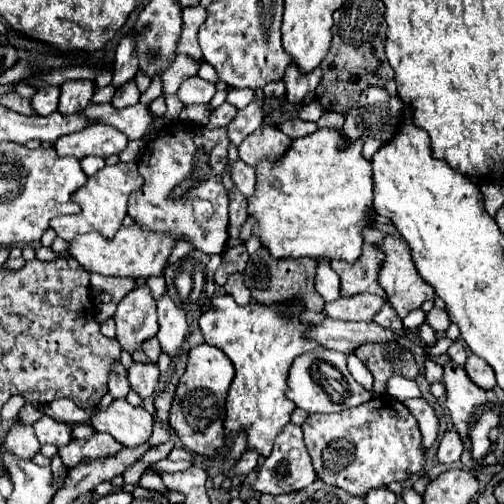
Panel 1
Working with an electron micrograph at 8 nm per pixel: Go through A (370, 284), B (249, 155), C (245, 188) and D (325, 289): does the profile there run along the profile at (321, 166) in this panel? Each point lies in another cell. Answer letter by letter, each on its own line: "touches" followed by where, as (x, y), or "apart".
A: touches (346, 260)
B: touches (275, 159)
C: touches (255, 182)
D: touches (324, 259)

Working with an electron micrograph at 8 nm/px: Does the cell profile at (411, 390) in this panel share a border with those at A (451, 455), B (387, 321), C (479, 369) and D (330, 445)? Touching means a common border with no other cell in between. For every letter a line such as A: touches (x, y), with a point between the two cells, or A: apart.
A: apart
B: apart
C: apart
D: touches (393, 397)

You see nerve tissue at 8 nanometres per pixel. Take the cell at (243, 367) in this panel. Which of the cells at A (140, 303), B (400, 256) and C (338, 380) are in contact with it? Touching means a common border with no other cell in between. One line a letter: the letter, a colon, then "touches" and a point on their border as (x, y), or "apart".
A: apart
B: apart
C: touches (288, 374)

